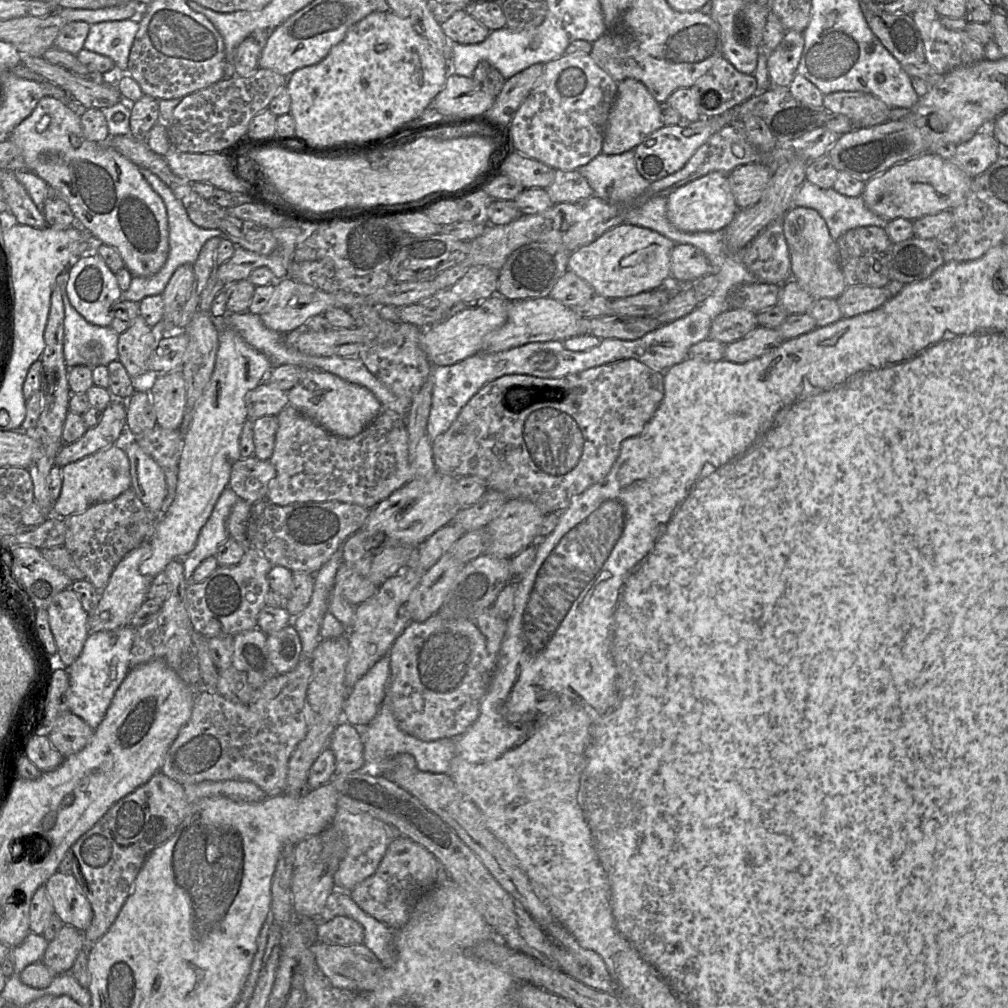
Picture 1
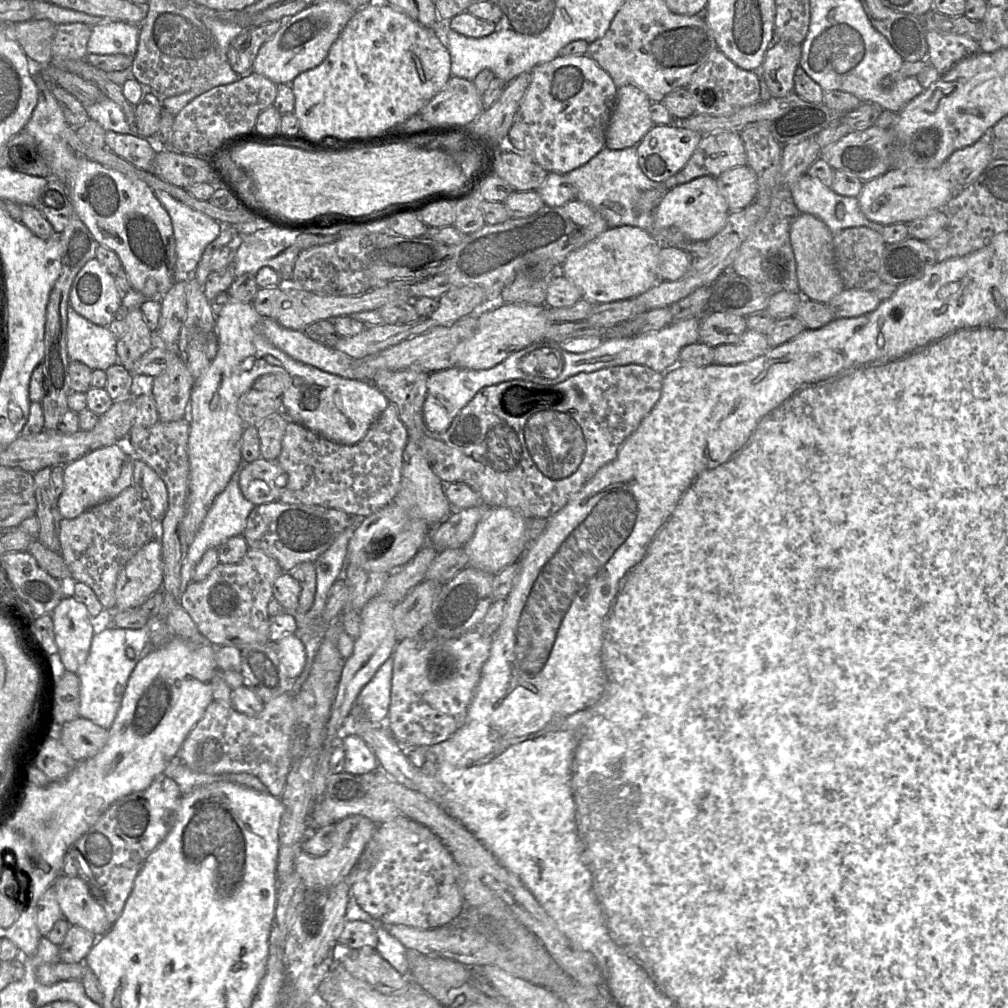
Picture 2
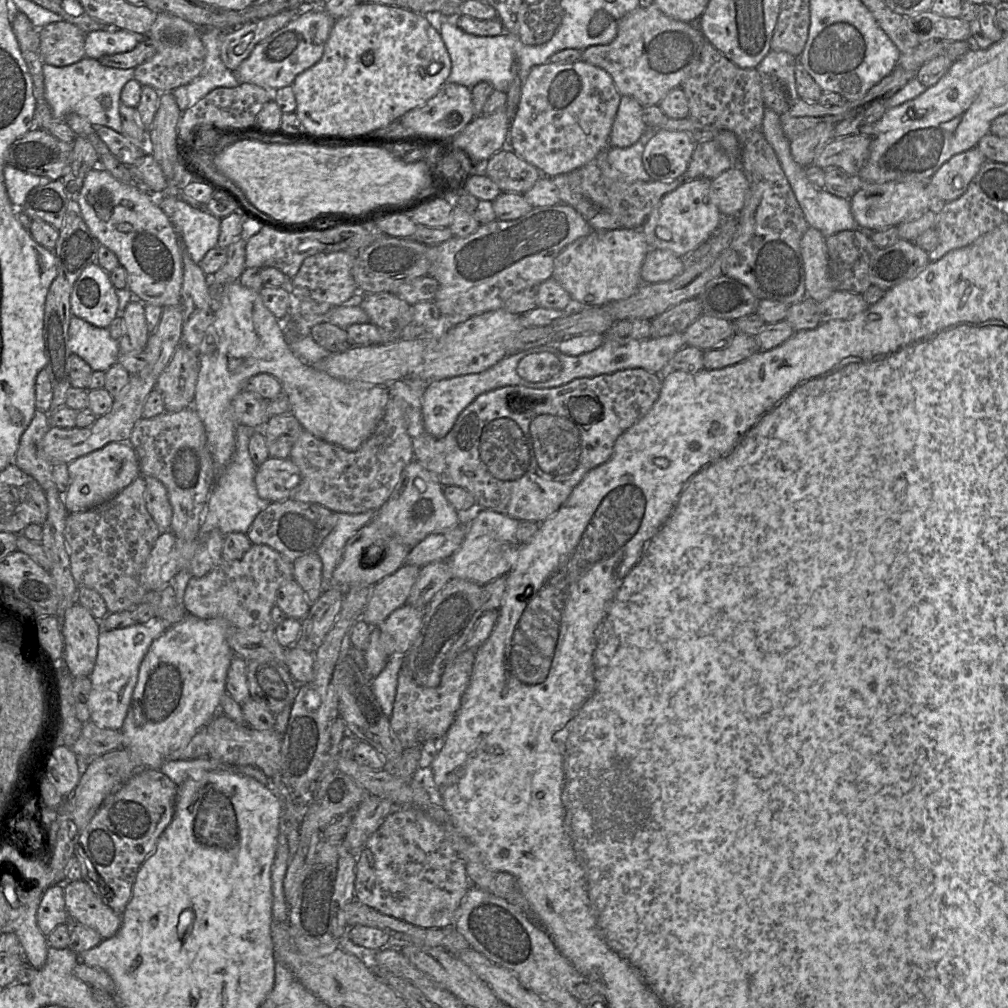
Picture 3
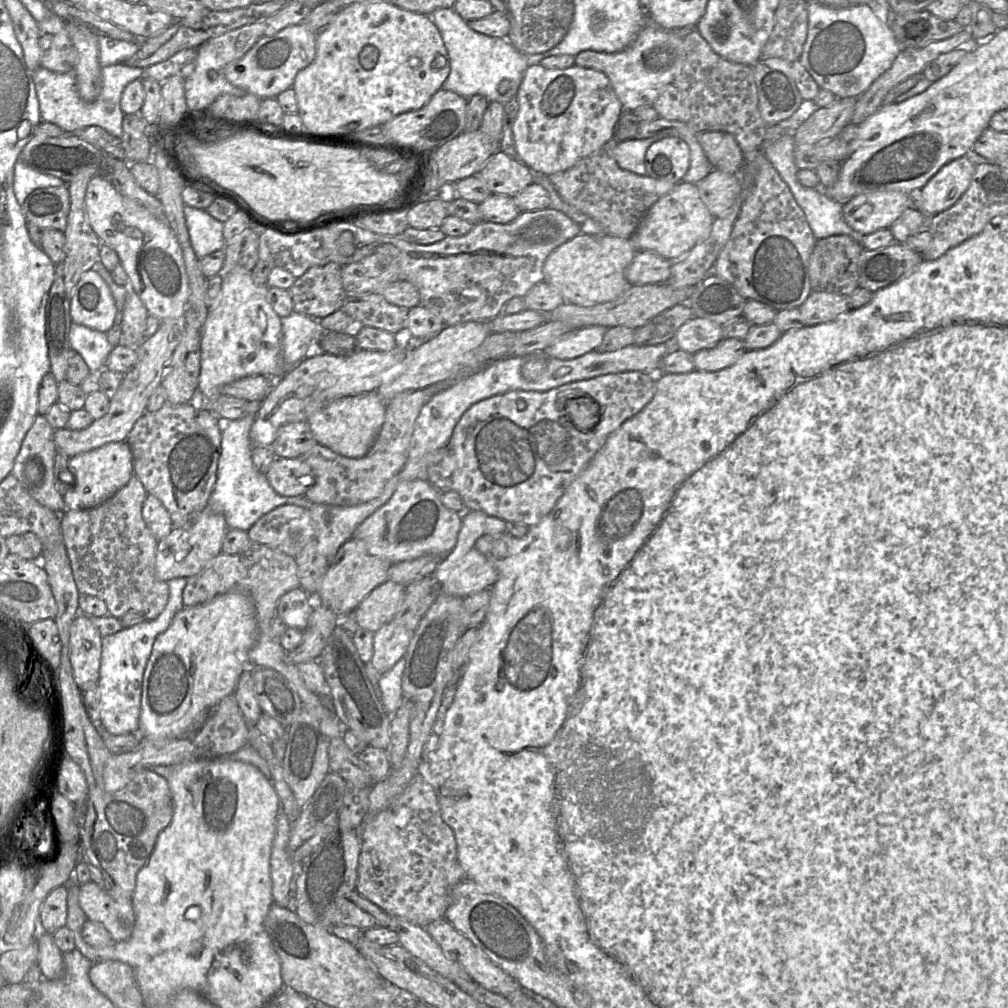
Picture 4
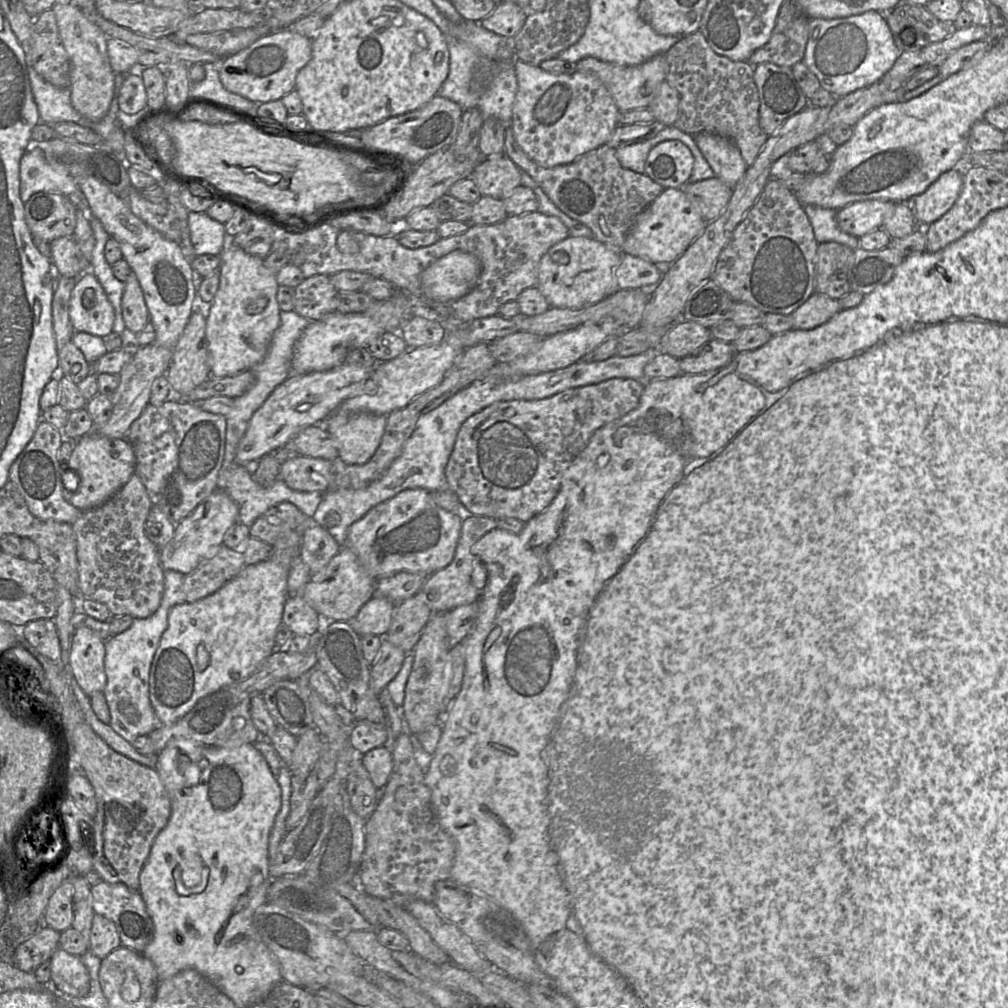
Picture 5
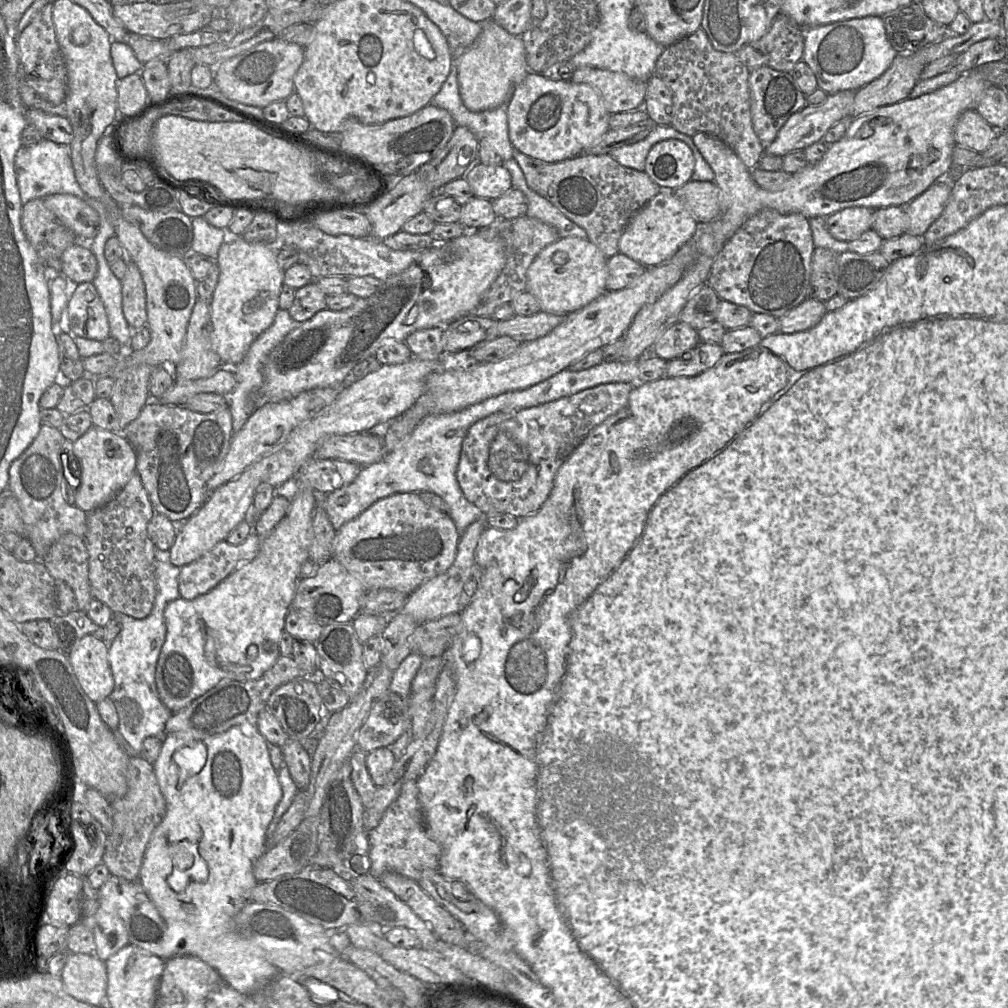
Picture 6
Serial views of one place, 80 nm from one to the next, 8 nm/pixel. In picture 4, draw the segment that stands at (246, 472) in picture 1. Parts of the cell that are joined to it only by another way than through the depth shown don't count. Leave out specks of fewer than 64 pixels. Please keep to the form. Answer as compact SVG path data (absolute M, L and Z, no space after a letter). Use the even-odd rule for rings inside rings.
M302 457L274 459L265 477L282 496L304 495L315 481L310 466Z

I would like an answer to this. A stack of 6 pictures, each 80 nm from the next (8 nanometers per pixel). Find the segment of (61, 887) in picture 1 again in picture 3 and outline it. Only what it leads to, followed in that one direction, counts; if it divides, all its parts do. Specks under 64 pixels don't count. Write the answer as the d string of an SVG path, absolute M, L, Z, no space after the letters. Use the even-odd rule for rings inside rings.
M83 879L62 884L69 921L96 930L103 939L119 931L122 916L107 906Z

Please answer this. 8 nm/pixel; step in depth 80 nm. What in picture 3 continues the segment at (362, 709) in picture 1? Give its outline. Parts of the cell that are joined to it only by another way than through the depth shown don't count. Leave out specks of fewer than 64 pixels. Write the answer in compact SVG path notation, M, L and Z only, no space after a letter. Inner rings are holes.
M392 655L380 674L371 681L371 689L383 713L387 717L392 715L398 684L398 674L404 661L405 655Z

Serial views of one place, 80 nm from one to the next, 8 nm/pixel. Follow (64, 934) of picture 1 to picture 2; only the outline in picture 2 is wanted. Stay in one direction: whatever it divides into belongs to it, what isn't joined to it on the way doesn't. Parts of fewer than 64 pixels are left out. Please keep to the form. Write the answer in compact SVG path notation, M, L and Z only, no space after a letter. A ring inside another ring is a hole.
M70 925L63 943L59 946L59 962L84 963L97 938L85 928Z

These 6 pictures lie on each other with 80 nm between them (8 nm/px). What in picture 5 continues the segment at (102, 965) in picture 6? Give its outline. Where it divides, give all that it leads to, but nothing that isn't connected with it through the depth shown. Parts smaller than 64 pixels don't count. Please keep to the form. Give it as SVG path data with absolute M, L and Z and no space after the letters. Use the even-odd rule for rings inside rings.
M61 948L49 960L52 989L68 998L81 998L90 990L89 971L80 956L71 955Z

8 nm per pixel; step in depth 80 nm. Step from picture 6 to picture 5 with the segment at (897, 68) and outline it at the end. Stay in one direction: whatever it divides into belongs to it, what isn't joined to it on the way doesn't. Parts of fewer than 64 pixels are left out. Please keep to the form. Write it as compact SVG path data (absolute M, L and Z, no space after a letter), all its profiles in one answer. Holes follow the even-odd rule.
M878 80L870 86L835 98L830 105L825 131L827 133L842 124L854 126L861 117L872 109L885 103L901 102L905 93L903 85L895 90L889 90Z

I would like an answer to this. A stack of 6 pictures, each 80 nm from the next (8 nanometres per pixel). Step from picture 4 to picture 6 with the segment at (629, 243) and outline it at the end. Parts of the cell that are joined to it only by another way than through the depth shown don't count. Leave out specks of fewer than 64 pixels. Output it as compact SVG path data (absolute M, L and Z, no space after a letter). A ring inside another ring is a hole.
M559 238L542 249L526 274L526 290L539 302L544 312L567 315L592 302L606 291L607 260L589 239Z

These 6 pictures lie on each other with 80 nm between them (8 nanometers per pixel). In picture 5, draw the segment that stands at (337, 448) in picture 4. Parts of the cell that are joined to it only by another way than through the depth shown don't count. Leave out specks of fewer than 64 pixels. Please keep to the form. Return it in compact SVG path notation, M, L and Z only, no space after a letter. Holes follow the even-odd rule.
M336 411L323 422L324 429L337 443L339 458L346 464L366 463L378 448L385 425L385 415L367 412L346 414Z

